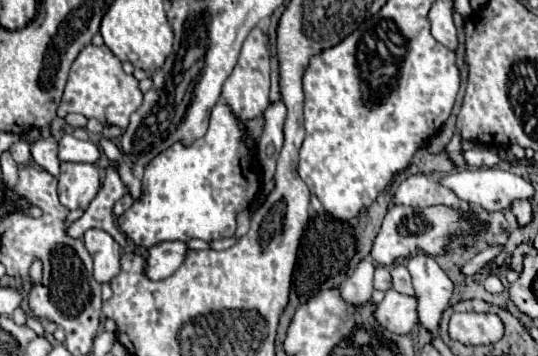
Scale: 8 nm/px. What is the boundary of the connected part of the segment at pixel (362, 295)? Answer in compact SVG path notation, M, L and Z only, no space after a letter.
M362 259L354 273L342 283L340 291L342 291L342 297L346 299L346 303L350 305L362 305L366 303L370 297L372 297L372 275L374 275L374 263L372 259Z

